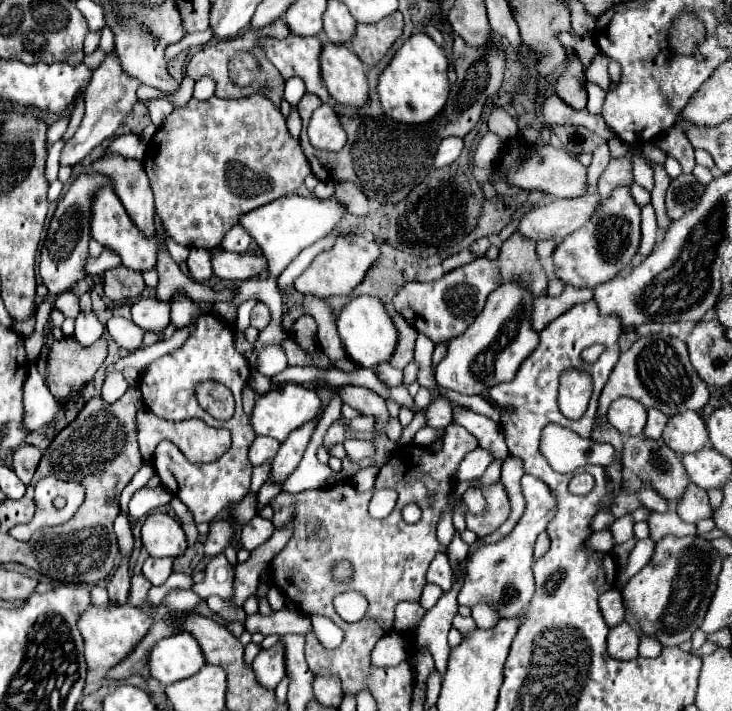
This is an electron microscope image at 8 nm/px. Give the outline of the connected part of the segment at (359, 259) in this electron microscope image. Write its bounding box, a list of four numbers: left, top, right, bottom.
[293,233,379,297]

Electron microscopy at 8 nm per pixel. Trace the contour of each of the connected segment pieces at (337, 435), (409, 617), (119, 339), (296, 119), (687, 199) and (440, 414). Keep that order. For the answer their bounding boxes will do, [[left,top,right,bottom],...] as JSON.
[[323,419,345,449],[395,603,425,631],[107,317,145,353],[287,107,301,139],[665,173,705,221],[425,399,453,429]]

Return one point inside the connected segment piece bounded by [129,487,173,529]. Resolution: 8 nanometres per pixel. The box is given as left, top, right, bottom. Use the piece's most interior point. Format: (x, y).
(144, 499)

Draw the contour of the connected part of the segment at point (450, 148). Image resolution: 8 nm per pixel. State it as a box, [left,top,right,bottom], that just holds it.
[435,137,463,167]

